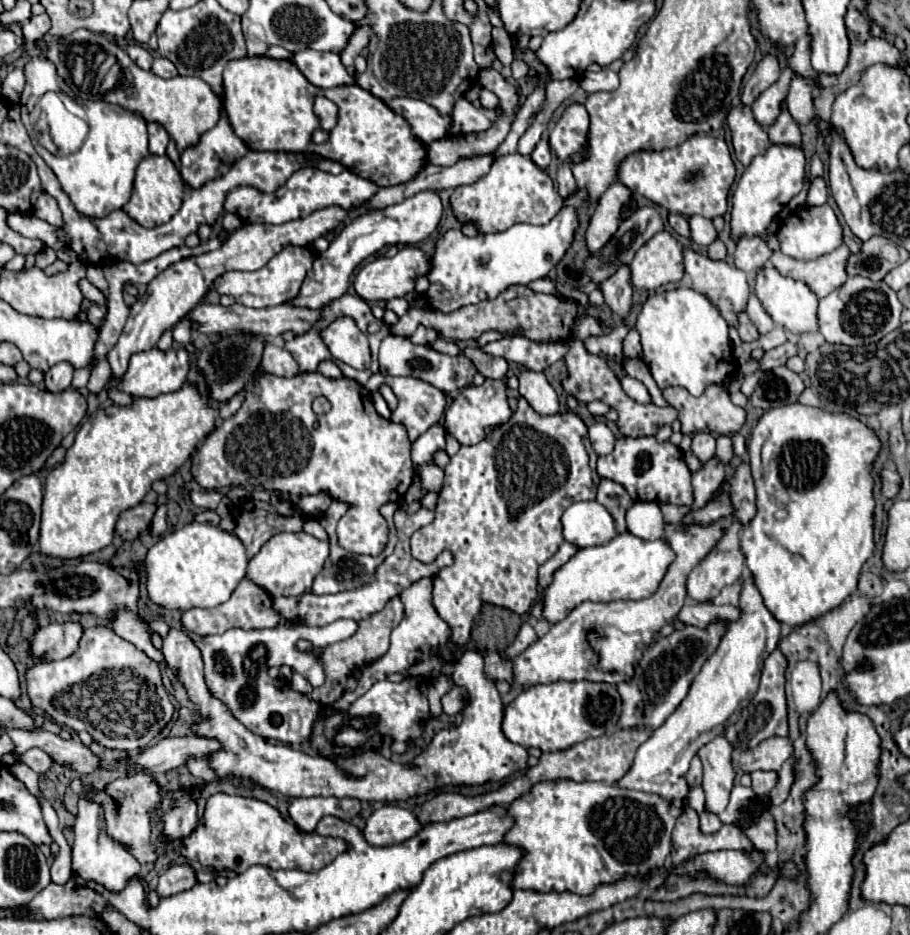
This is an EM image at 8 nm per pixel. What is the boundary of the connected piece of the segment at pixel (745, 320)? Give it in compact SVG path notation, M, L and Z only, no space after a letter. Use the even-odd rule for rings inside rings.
M742 312L742 314L738 314L738 316L740 316L740 328L738 328L740 338L742 338L744 342L752 342L752 340L756 340L756 338L758 338L758 330L756 330L754 324L750 322L748 314Z

